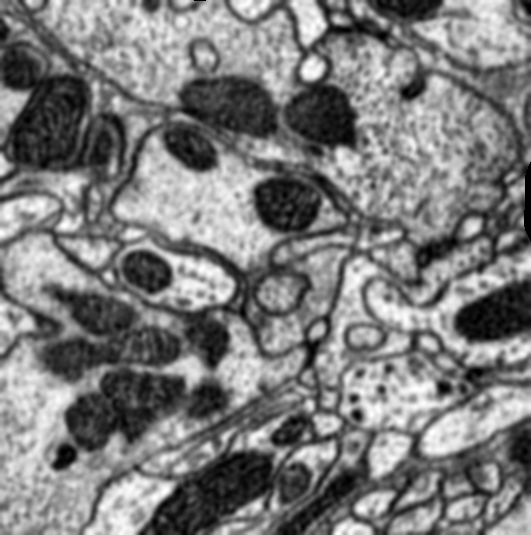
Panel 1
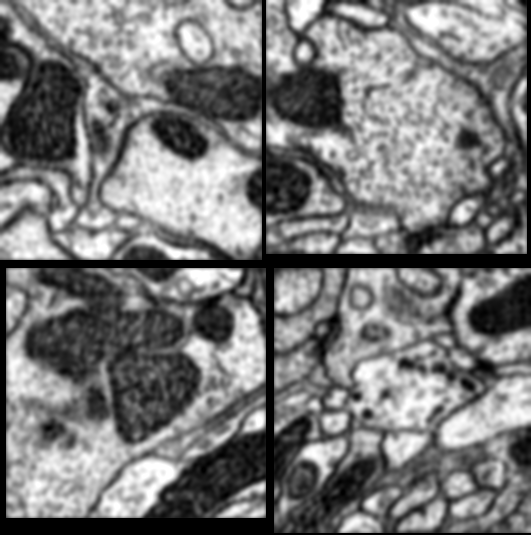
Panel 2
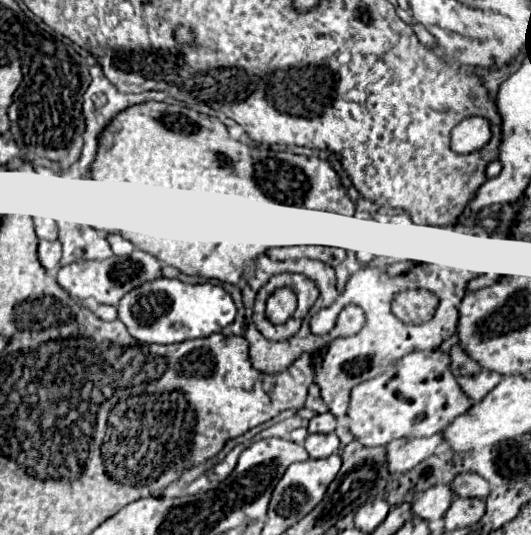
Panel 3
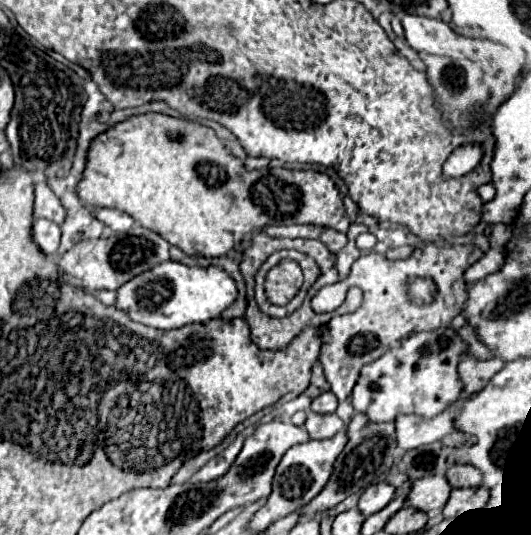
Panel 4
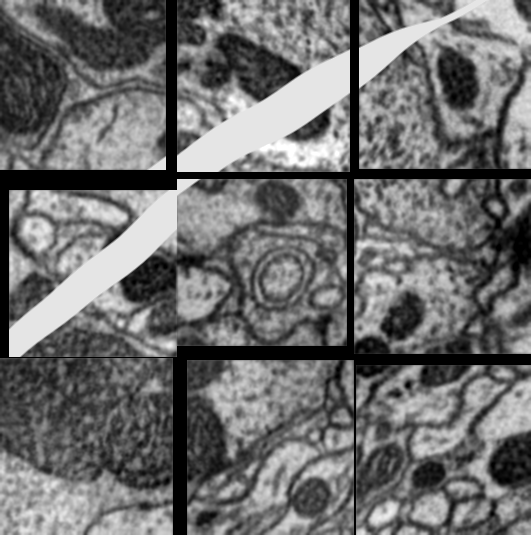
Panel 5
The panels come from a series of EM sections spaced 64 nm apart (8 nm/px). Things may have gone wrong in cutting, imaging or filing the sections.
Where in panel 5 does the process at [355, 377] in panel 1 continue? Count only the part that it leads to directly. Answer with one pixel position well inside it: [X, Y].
[426, 392]

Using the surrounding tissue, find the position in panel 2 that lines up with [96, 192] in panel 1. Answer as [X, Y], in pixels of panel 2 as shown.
[92, 184]

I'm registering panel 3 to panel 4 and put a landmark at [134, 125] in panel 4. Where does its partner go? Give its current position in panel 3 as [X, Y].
[136, 109]

